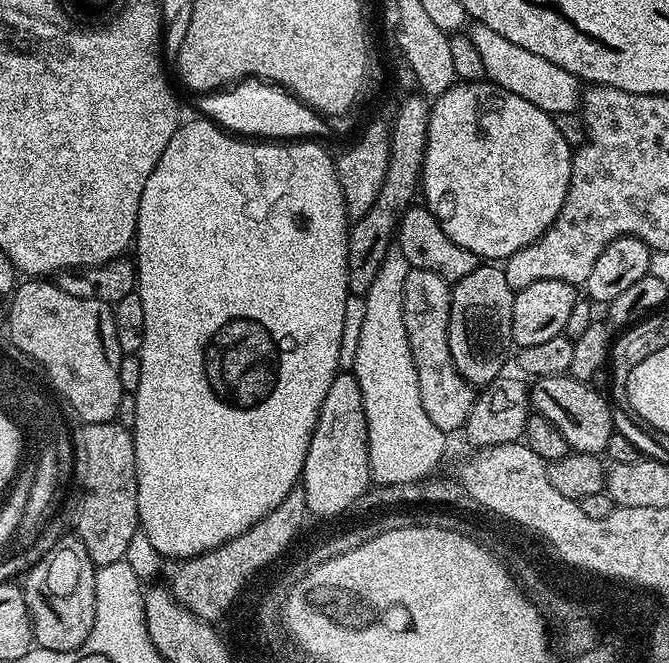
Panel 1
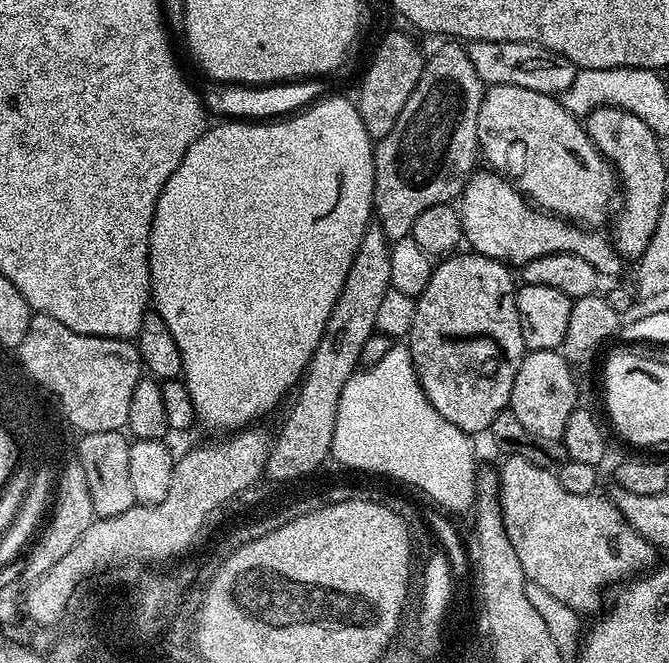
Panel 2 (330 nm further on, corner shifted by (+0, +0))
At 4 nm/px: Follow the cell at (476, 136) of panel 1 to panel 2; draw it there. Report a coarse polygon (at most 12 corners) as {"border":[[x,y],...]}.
{"border":[[495,170],[458,197],[471,251],[512,266],[546,254],[619,274],[609,241],[537,210]]}

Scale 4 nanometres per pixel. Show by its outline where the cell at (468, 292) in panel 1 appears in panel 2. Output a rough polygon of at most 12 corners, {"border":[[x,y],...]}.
{"border":[[507,263],[433,267],[406,343],[434,410],[487,433],[526,355]]}

